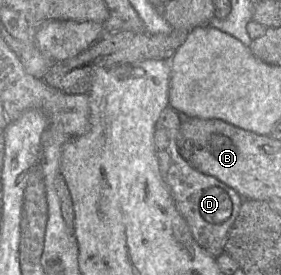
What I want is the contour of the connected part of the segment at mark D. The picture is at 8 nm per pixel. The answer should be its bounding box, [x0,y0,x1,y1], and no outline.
[154,105,244,258]

